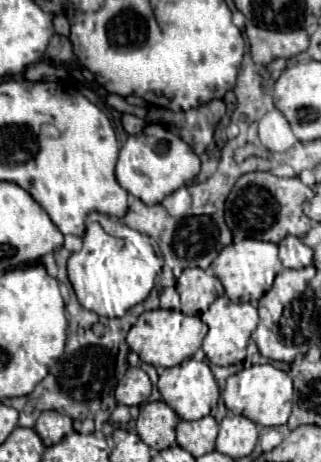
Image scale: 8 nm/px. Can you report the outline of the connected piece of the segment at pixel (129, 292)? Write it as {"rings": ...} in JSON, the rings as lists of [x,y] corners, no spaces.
{"rings":[[[90,212],[86,218],[84,250],[74,252],[68,260],[68,276],[78,296],[78,302],[104,318],[120,318],[128,308],[146,300],[154,288],[156,276],[162,270],[162,258],[156,256],[152,238],[120,224],[100,212]]]}

